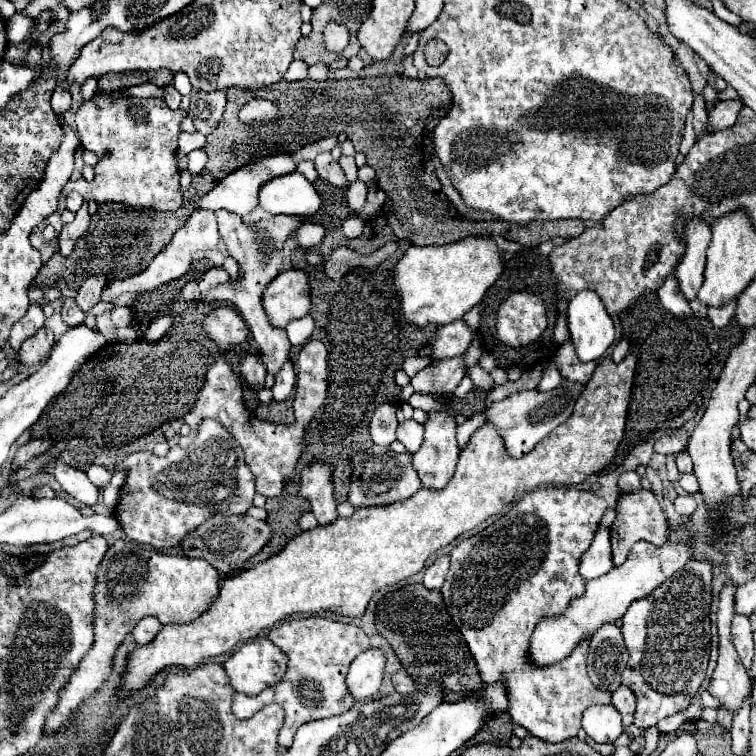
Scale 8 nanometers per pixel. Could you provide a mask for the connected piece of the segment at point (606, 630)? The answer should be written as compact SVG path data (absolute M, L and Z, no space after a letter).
M606 623L590 641L588 675L592 683L606 691L616 691L626 663L628 649L624 647L622 629L618 623Z

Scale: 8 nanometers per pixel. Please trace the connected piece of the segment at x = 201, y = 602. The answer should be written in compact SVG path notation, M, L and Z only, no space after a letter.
M118 539L110 545L96 579L96 611L94 611L94 645L88 655L80 661L80 667L72 673L70 681L60 691L60 703L52 715L48 715L48 733L60 729L72 709L76 709L86 697L90 697L110 675L110 665L116 647L132 631L132 627L152 615L162 625L166 623L190 623L196 619L218 593L218 571L212 569L204 559L188 559L178 555L164 555L146 551L132 541Z

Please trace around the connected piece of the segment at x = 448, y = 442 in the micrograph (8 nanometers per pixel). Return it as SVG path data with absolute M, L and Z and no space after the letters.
M428 413L426 421L426 433L424 433L424 443L422 447L412 455L412 465L420 477L420 483L424 489L440 489L446 487L446 483L452 479L452 473L458 463L458 443L456 443L456 421L452 413Z

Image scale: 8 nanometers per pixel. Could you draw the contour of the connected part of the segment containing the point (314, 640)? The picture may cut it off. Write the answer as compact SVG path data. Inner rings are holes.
M308 617L272 629L268 633L268 639L272 639L288 655L288 671L280 683L268 687L256 697L236 693L232 711L238 719L250 719L264 705L278 703L286 711L286 719L278 735L278 745L290 747L292 737L302 723L342 715L354 705L354 699L346 691L344 679L350 663L370 647L368 635L354 623L330 621L324 617Z

